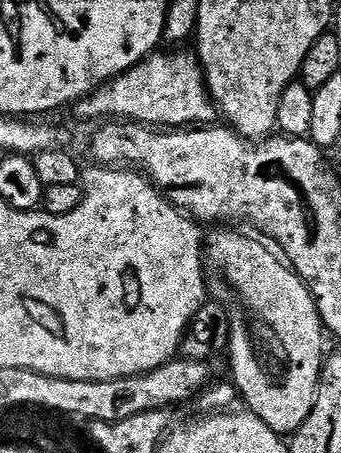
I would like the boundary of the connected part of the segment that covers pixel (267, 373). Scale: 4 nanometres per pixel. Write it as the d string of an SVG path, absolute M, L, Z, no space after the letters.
M218 227L215 233L207 232L204 237L204 272L206 274L206 287L209 296L215 301L219 301L230 315L230 344L228 346L228 354L230 353L230 369L234 372L232 384L242 397L246 400L245 408L260 418L264 423L268 423L268 427L272 427L272 431L276 431L279 435L292 435L304 423L304 419L308 419L308 415L314 406L314 396L316 395L316 387L318 380L322 374L322 363L324 360L324 352L322 353L322 337L324 338L324 326L316 303L312 299L312 295L308 291L308 287L297 273L290 268L289 264L273 248L269 249L266 245L261 245L254 237L245 237L242 233L233 233L232 230L226 229L230 227Z

